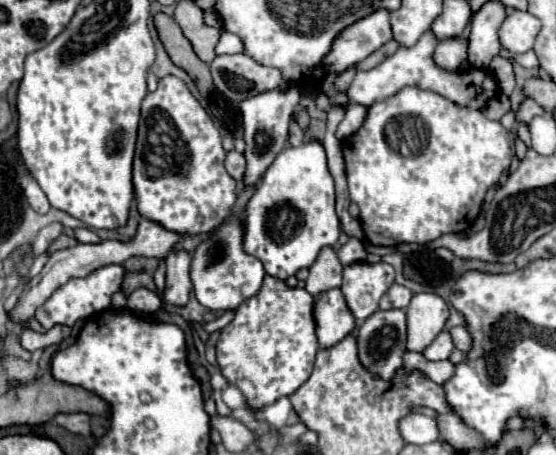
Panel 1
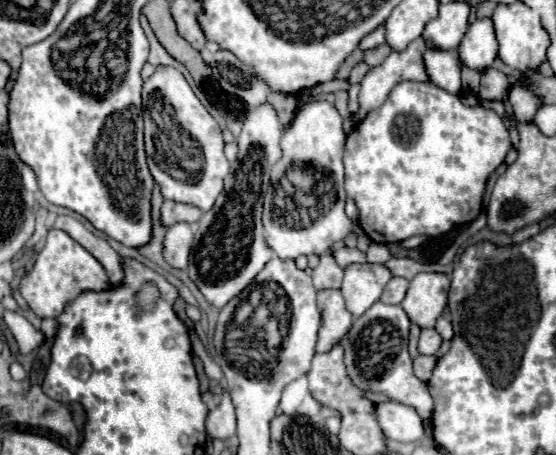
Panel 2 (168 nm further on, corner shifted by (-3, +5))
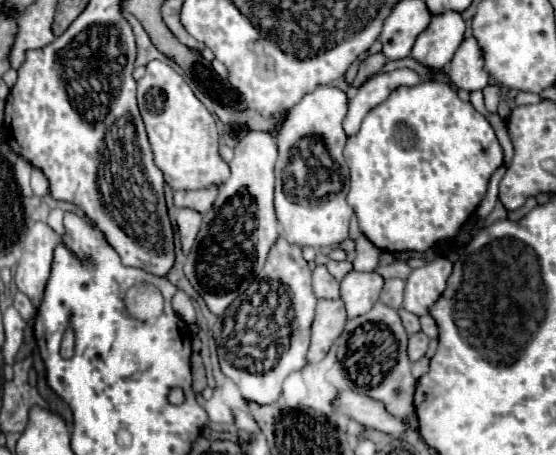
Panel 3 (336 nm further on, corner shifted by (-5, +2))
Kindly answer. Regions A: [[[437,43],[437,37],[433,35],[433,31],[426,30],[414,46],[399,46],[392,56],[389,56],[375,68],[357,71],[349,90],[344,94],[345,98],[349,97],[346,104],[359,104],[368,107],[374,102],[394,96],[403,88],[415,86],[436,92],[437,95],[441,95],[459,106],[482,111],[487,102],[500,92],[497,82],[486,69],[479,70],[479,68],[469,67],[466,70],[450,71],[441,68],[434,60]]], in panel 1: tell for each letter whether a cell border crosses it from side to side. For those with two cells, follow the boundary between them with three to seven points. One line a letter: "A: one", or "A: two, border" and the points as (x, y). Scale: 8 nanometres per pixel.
A: one

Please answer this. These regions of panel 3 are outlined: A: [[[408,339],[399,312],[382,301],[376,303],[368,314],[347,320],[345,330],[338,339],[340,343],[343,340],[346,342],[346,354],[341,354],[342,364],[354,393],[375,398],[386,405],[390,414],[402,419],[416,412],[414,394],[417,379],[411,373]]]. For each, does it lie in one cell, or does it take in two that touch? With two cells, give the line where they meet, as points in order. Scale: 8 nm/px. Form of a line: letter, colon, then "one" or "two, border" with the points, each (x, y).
A: one

